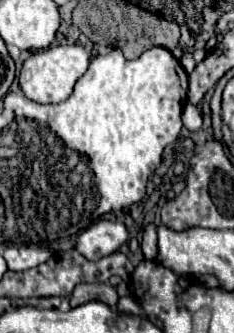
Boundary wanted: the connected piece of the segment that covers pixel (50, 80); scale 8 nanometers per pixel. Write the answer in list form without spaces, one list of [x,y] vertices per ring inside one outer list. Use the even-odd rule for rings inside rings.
[[[57,45],[45,51],[33,53],[19,73],[19,85],[23,93],[35,103],[61,103],[69,99],[77,79],[85,75],[89,67],[89,53],[81,45]]]

